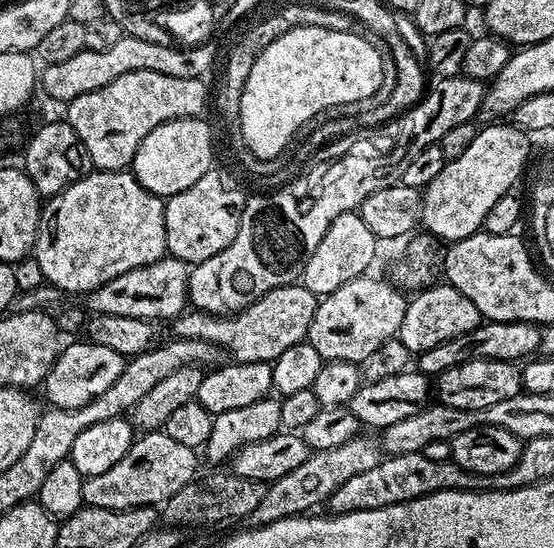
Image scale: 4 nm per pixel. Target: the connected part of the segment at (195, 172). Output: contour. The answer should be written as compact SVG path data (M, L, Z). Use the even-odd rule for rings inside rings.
M204 118L171 120L150 130L150 134L142 138L142 146L138 146L138 154L134 154L130 165L136 181L155 196L167 198L182 190L190 190L202 174L213 171L212 132L206 121Z

